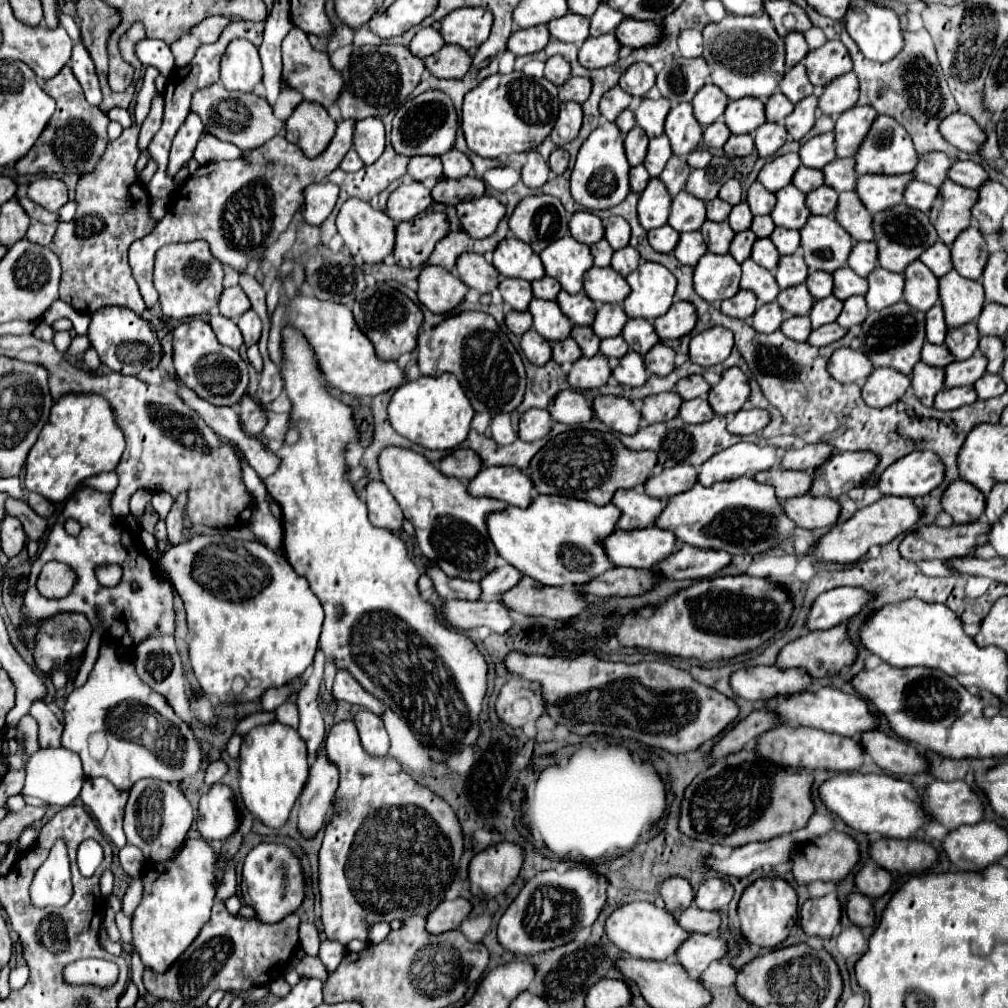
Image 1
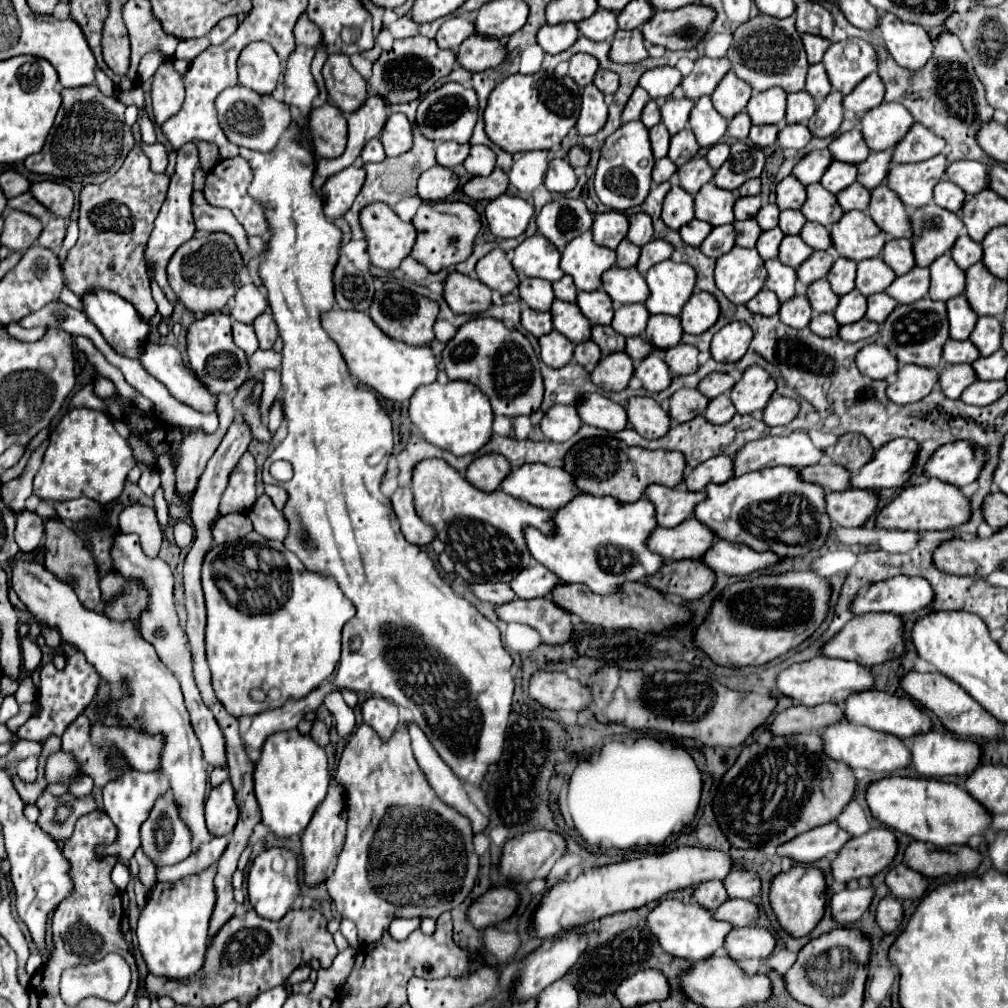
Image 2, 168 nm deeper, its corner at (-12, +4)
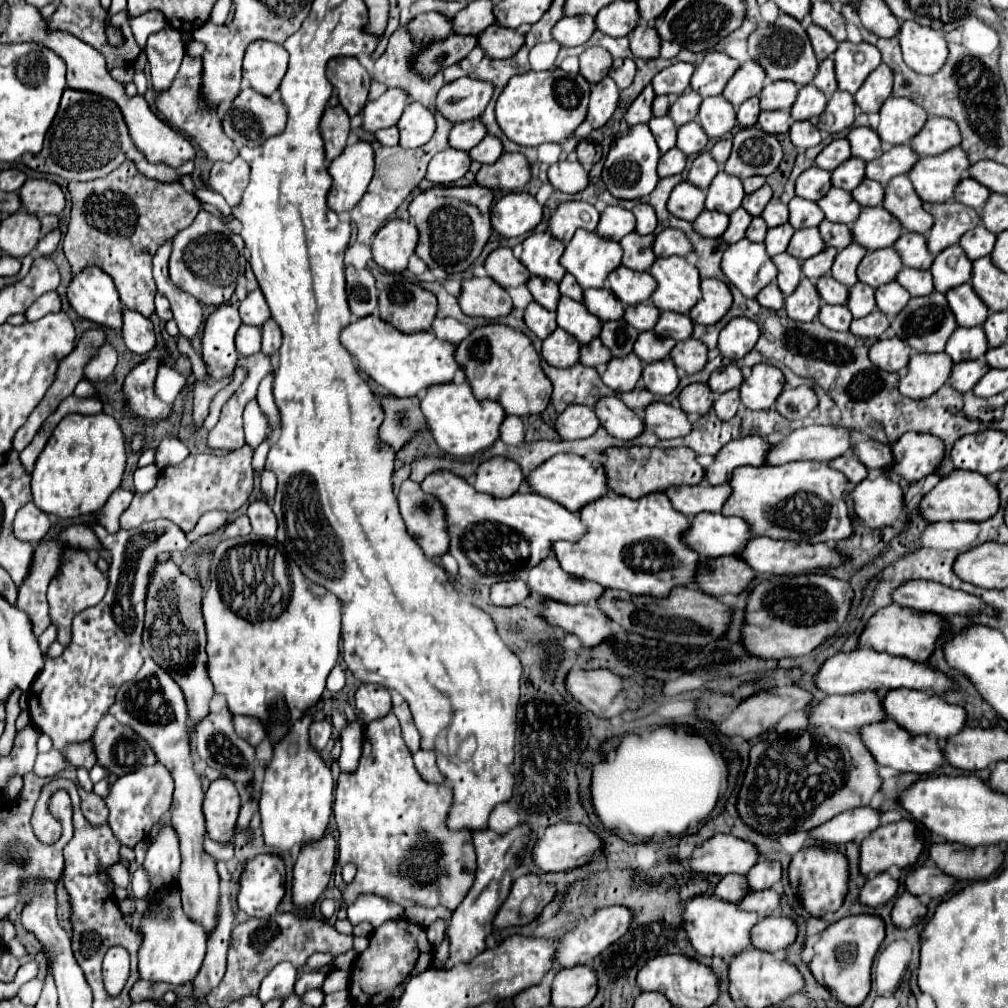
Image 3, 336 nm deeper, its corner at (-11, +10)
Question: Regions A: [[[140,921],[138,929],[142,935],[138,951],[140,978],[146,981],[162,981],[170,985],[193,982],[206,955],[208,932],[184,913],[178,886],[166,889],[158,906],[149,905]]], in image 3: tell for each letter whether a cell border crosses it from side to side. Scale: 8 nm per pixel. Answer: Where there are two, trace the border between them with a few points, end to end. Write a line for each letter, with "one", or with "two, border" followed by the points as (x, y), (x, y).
A: one

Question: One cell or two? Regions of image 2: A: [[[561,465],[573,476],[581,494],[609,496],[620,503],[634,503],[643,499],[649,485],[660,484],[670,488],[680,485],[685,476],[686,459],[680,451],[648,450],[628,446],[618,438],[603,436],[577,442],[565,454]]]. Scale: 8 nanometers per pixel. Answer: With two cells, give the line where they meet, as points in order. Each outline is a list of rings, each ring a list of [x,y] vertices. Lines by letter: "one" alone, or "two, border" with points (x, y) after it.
A: one

